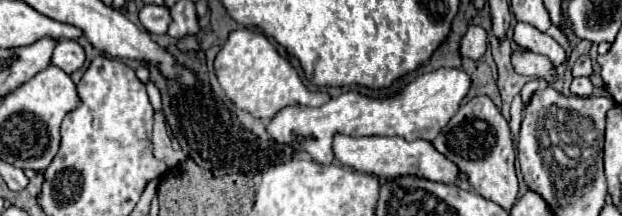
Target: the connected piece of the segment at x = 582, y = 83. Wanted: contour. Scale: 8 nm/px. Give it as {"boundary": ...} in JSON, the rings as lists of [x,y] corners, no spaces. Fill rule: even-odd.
{"boundary":[[[577,77],[577,79],[573,79],[571,91],[573,91],[575,95],[579,95],[579,97],[589,97],[591,91],[593,91],[591,77]]]}

